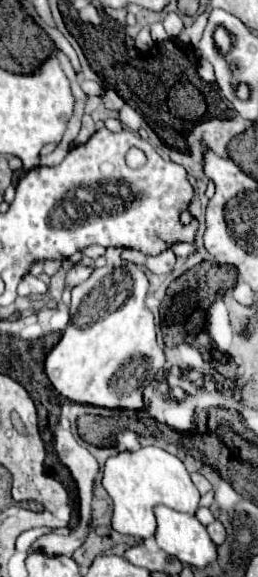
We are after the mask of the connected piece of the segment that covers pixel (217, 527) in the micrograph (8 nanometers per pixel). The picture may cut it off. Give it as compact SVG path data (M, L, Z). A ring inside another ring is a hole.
M214 520L214 522L208 524L206 528L208 528L208 534L210 534L212 542L214 542L216 546L220 546L220 544L224 542L224 538L226 538L226 530L224 530L222 522L220 522L220 520Z

